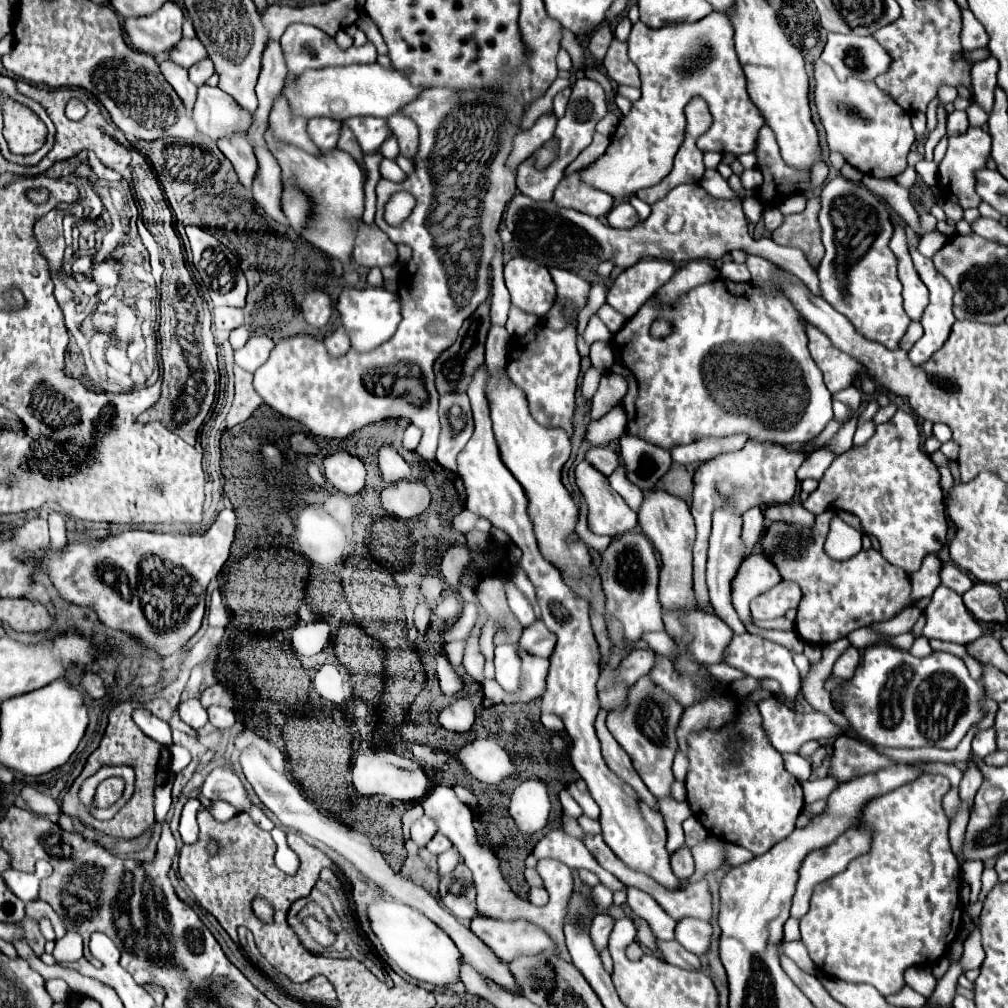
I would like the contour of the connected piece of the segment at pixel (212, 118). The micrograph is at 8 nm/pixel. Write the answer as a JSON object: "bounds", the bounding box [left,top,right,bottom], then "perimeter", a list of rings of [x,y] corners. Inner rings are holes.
{"bounds":[193,86,253,142],"perimeter":[[[201,86],[193,106],[193,122],[201,134],[217,142],[221,138],[231,138],[233,134],[249,138],[247,132],[253,124],[253,116],[223,90]]]}

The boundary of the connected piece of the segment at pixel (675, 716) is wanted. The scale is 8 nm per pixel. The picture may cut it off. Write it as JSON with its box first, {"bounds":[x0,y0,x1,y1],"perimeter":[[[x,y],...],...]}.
{"bounds":[607,676,683,798],"perimeter":[[[647,676],[639,678],[631,686],[631,698],[627,710],[623,714],[609,714],[607,728],[611,730],[613,738],[621,744],[621,748],[629,754],[633,768],[649,788],[655,798],[671,798],[671,784],[673,784],[673,756],[677,750],[675,728],[681,718],[683,708],[667,694],[663,694]]]}

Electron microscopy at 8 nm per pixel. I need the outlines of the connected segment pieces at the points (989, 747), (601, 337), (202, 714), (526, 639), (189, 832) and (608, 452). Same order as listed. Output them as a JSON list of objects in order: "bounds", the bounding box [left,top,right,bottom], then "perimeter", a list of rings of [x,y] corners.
[{"bounds":[973,728,997,760],"perimeter":[[[987,728],[987,730],[979,730],[973,738],[973,752],[977,756],[977,760],[981,760],[983,756],[987,756],[997,750],[997,744],[995,744],[995,728]]]},{"bounds":[583,314,612,344],"perimeter":[[[594,314],[583,333],[583,338],[588,344],[592,344],[595,341],[609,341],[612,335],[606,325],[601,319]]]},{"bounds":[177,698,207,730],"perimeter":[[[189,698],[177,706],[177,714],[185,724],[199,730],[207,724],[207,710],[201,706],[199,698]]]},{"bounds":[519,620,557,658],"perimeter":[[[537,620],[533,626],[525,628],[521,634],[521,640],[519,640],[519,648],[523,652],[541,656],[541,658],[551,658],[555,644],[557,644],[557,636],[553,632],[549,632],[541,620]]]},{"bounds":[179,797,201,844],"perimeter":[[[196,797],[188,798],[181,812],[179,834],[183,844],[195,844],[199,840],[199,826],[197,826],[197,812],[201,803]]]},{"bounds":[585,446,619,477],"perimeter":[[[609,446],[591,448],[591,450],[587,452],[585,460],[589,460],[597,470],[607,477],[619,466],[619,456],[617,456],[615,450],[609,448]]]}]

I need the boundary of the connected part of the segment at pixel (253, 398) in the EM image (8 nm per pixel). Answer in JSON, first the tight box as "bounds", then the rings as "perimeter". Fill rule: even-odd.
{"bounds":[227,366,263,428],"perimeter":[[[235,366],[235,400],[227,414],[227,428],[233,428],[247,418],[263,404],[263,398],[253,388],[253,374]]]}

